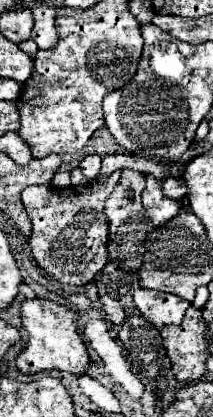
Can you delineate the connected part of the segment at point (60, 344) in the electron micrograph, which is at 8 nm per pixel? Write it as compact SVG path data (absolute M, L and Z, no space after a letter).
M32 298L32 300L24 300L20 304L20 316L22 316L22 328L28 332L26 346L16 356L16 368L20 372L32 374L32 372L40 372L40 370L58 368L58 370L78 376L88 370L90 358L88 358L82 338L78 336L76 314L72 310L68 310L66 306L60 306L52 300Z

